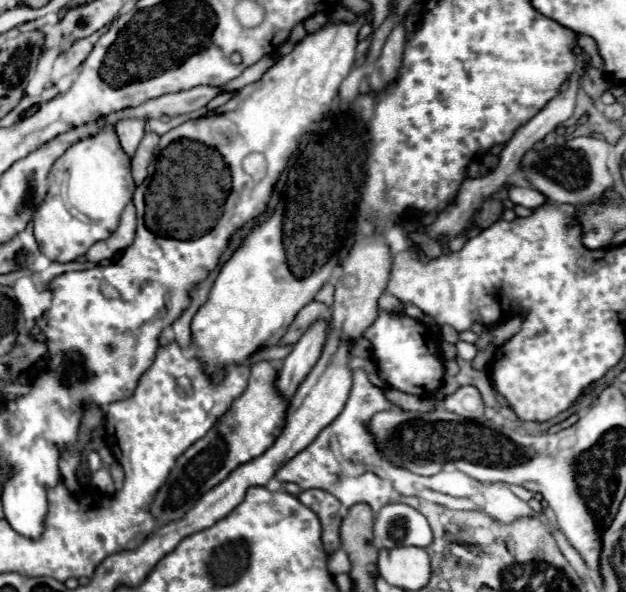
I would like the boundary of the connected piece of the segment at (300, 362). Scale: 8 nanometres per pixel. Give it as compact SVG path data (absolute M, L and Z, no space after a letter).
M314 321L308 327L308 331L300 337L300 341L292 347L290 355L282 361L276 387L284 397L290 399L292 393L296 393L298 385L304 381L304 377L320 359L322 347L326 343L328 325L330 325L328 321Z

